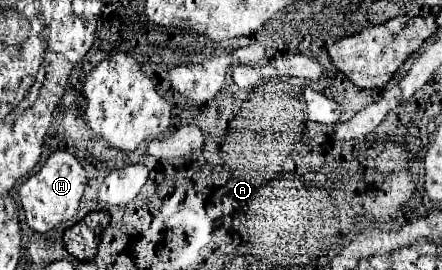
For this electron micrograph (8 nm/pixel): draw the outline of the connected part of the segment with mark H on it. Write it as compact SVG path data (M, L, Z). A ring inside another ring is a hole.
M54 152L48 156L44 166L32 174L24 184L20 184L18 194L26 214L26 222L34 232L48 232L64 220L70 220L78 210L82 192L86 184L86 172L80 162L68 152Z

